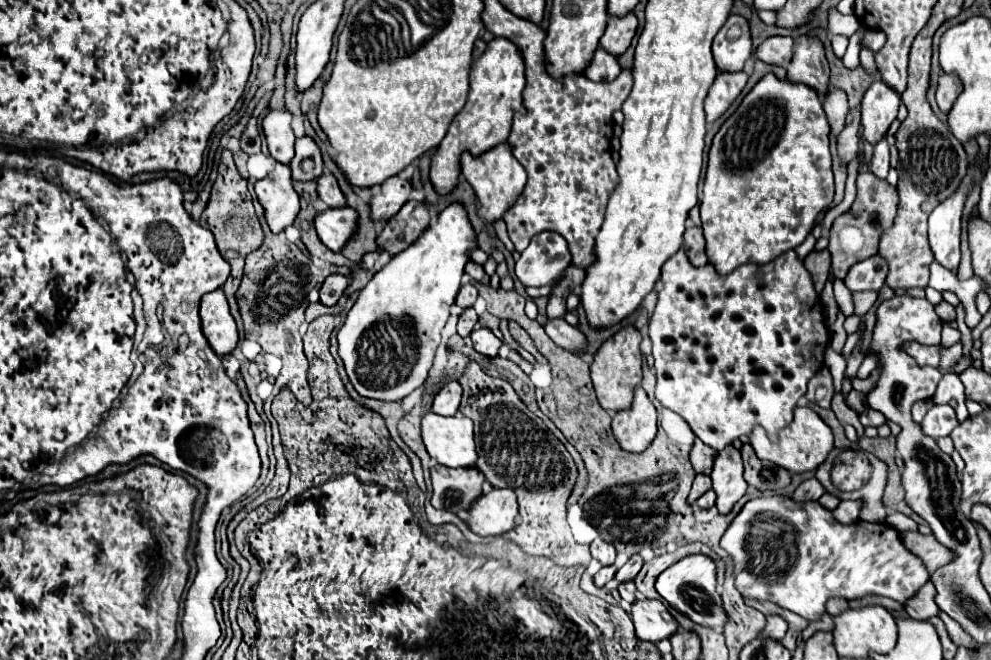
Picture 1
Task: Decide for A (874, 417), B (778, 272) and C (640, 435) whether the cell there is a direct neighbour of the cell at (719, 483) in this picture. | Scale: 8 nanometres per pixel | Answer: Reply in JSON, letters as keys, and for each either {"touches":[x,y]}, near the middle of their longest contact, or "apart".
{"A":"apart","B":{"touches":[724,446]},"C":"apart"}

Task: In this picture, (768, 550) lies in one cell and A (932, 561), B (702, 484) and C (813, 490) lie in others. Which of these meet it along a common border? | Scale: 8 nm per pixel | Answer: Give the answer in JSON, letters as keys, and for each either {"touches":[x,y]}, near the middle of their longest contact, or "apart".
{"A":{"touches":[914,553]},"B":"apart","C":{"touches":[804,500]}}

